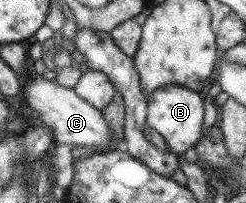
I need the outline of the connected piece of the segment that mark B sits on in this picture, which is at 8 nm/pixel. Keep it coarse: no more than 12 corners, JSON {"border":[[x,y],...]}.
{"border":[[176,84],[147,95],[146,126],[170,153],[202,137],[203,93]]}

